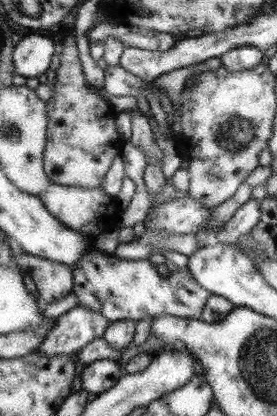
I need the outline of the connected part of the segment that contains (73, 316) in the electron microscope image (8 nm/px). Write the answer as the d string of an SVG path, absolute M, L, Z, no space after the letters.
M76 305L56 318L34 352L44 356L75 355L94 339L103 338L110 323L102 313Z

